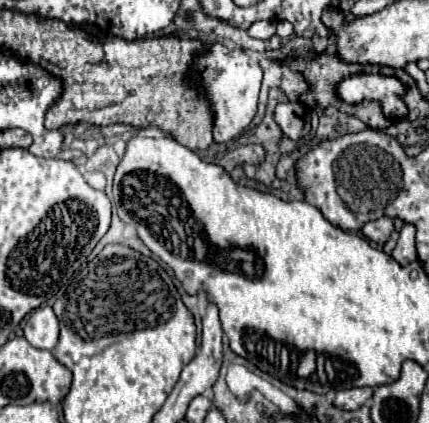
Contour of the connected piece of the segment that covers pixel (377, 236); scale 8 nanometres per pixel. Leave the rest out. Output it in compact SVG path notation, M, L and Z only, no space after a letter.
M381 217L381 219L369 221L367 225L363 225L361 231L369 241L373 241L377 245L383 245L389 239L391 231L393 231L393 221L389 217Z

